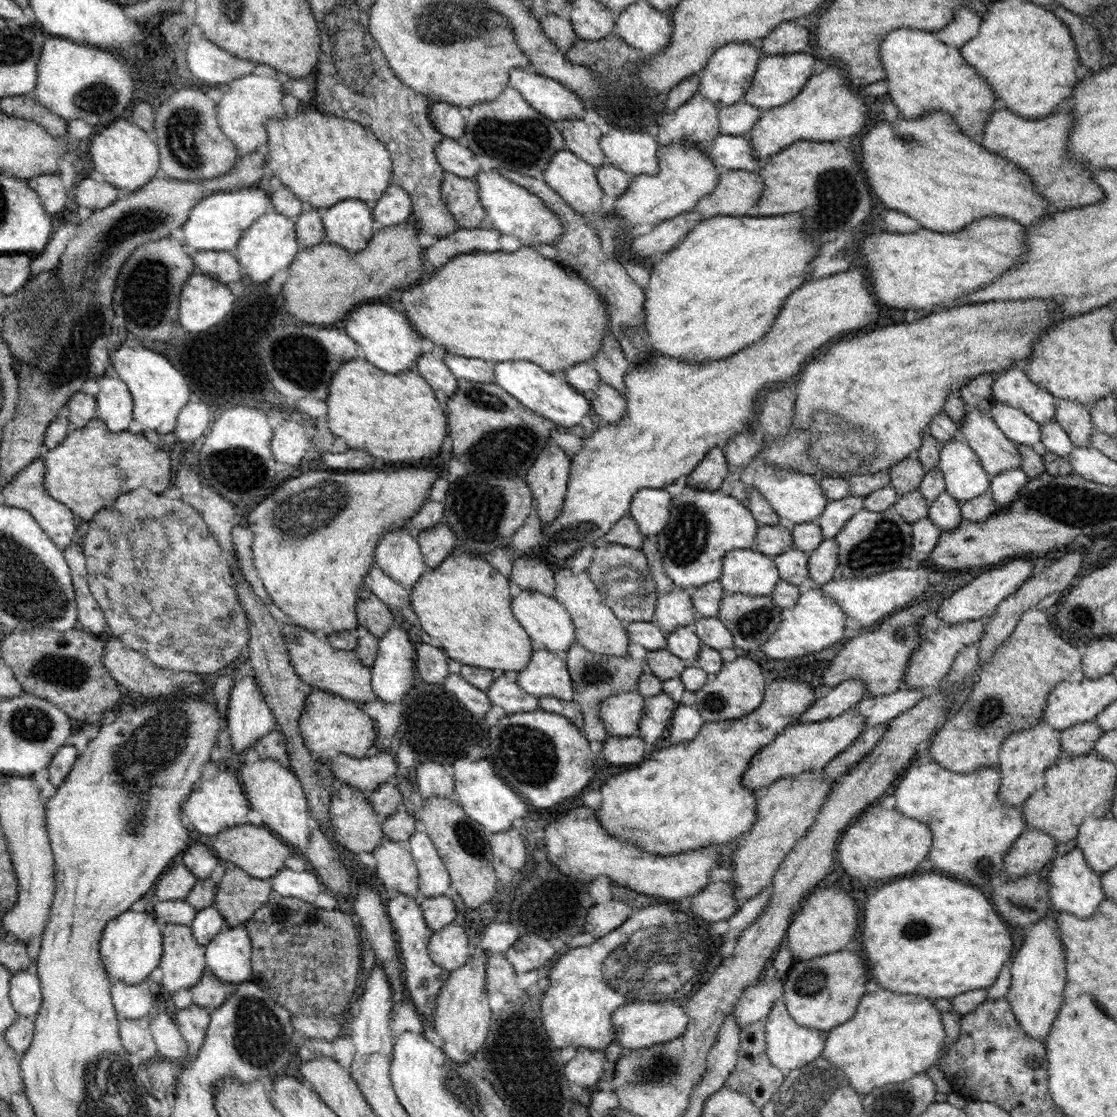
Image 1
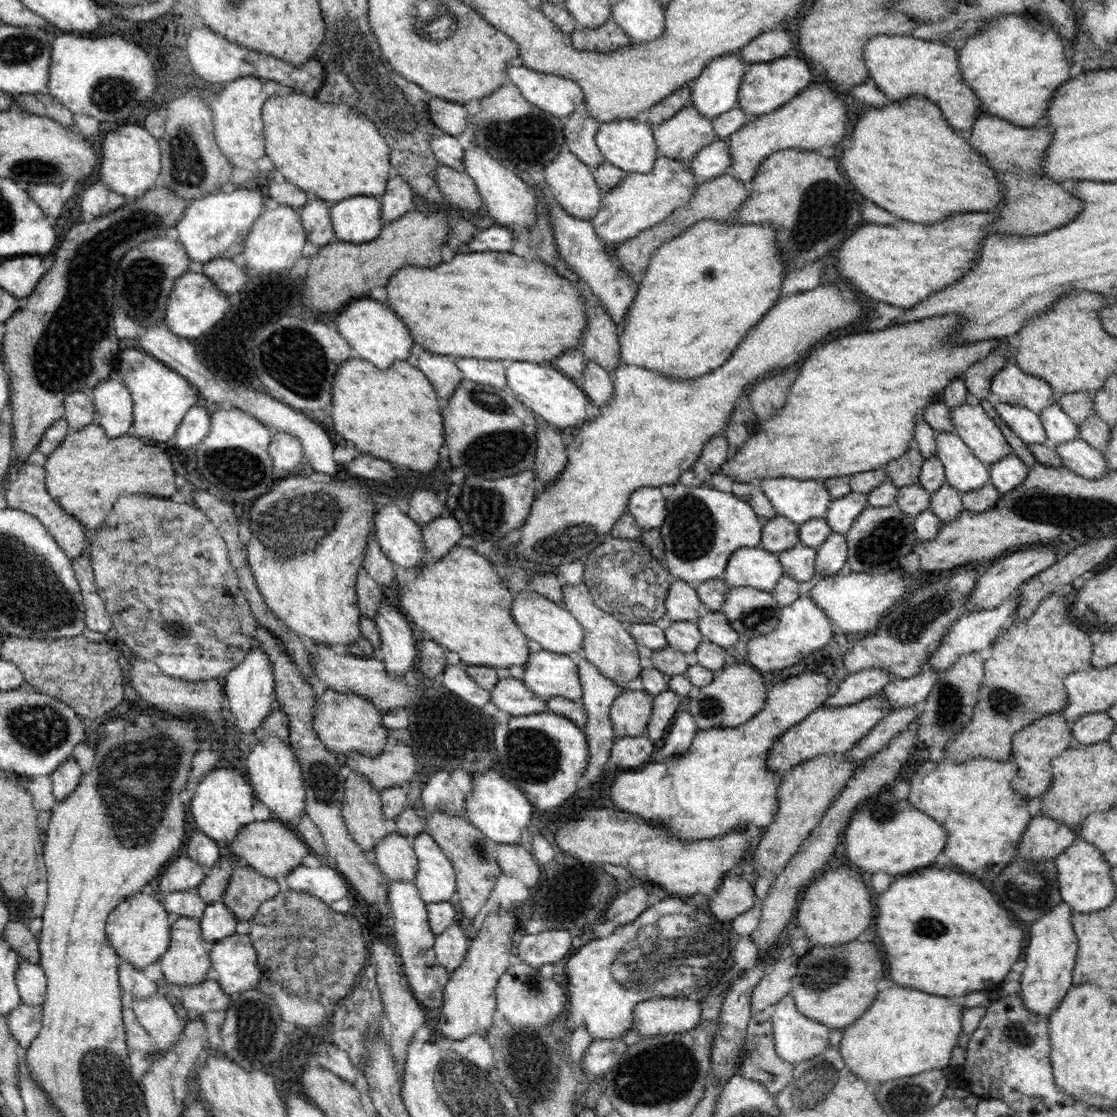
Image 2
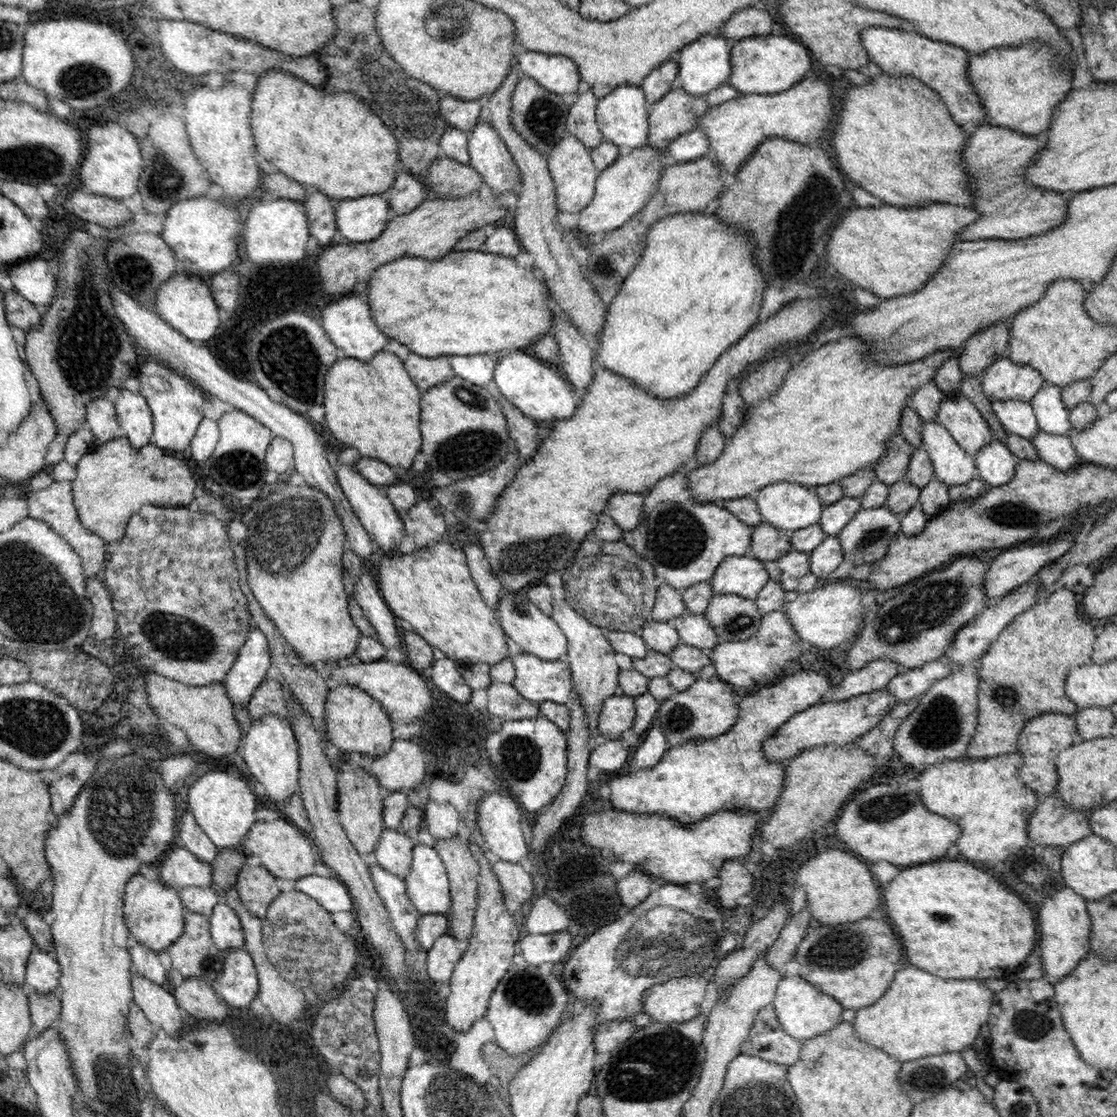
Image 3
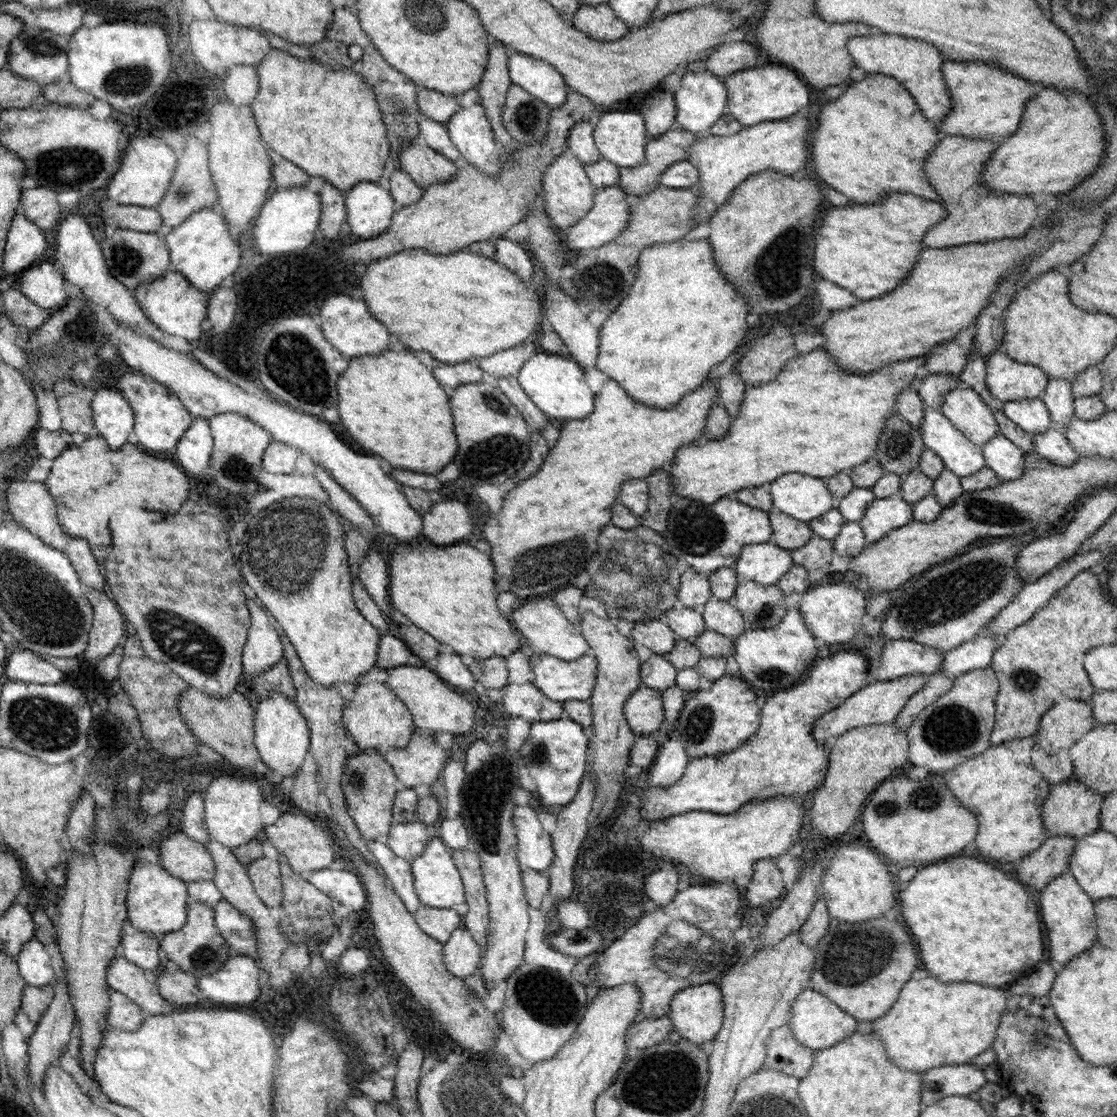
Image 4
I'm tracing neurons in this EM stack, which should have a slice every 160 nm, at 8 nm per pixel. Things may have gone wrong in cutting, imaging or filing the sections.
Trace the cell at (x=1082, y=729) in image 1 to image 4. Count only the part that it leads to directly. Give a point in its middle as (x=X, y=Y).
(x=1109, y=707)

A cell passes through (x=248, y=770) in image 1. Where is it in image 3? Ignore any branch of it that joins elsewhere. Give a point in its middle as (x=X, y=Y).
(x=270, y=753)

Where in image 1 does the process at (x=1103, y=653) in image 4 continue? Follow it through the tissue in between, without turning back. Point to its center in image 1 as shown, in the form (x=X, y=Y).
(x=1071, y=703)

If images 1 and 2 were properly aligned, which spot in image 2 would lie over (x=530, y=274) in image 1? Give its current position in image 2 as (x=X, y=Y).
(x=530, y=274)

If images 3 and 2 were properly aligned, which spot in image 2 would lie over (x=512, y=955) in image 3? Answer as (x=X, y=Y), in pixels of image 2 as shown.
(x=524, y=951)

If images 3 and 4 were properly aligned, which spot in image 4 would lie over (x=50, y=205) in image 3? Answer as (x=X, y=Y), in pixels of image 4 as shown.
(x=68, y=209)

